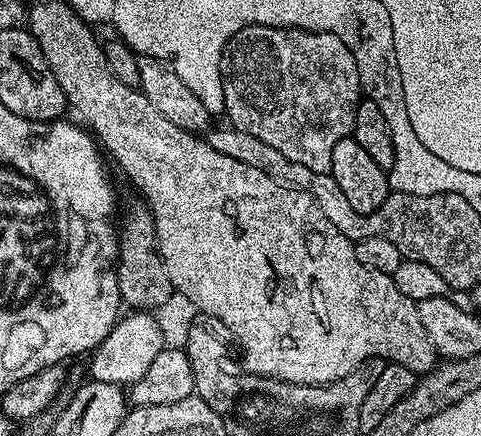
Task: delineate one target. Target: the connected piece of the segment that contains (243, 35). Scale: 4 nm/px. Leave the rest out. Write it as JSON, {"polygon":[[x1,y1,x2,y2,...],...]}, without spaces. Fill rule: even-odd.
{"polygon":[[246,26,240,32,236,32,226,43,226,49,222,51,222,83,224,84,224,104,226,105,225,117,230,117,229,125,236,130,243,130,256,140,264,140,264,144,272,144,276,152,284,152,288,160,296,160,296,164,304,164,304,168,312,168,312,172,329,174,332,168,332,148,342,138,348,138,354,132,354,117,356,108,362,94,362,85,358,75,358,65,352,56,352,52,340,40,331,34,311,34,309,30,287,30,277,26]]}

